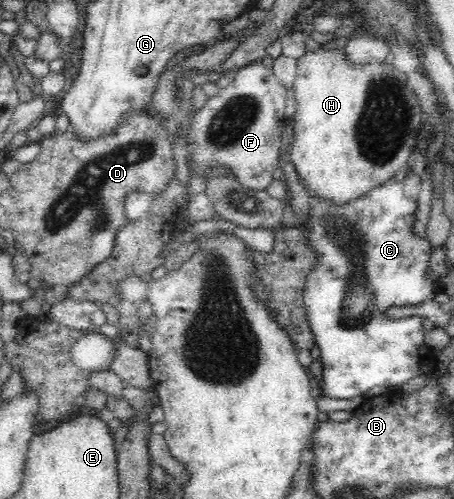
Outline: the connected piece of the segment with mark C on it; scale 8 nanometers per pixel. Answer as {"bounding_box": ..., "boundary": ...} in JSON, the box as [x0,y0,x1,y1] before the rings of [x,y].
{"bounding_box":[303,180,437,399],"boundary":[[[395,180],[386,181],[386,184],[380,185],[378,188],[371,189],[365,195],[350,201],[349,204],[342,206],[335,206],[329,204],[327,200],[317,199],[311,206],[310,217],[307,221],[308,237],[310,237],[310,244],[317,254],[314,268],[307,276],[306,284],[304,285],[303,299],[308,315],[309,327],[313,332],[315,338],[315,345],[320,351],[320,362],[322,366],[322,381],[323,395],[333,397],[333,399],[351,399],[352,397],[363,396],[367,391],[373,387],[384,385],[389,390],[400,389],[403,384],[414,377],[420,375],[427,375],[433,369],[433,359],[435,354],[429,353],[424,347],[423,339],[425,337],[425,327],[421,324],[421,316],[401,317],[401,319],[391,320],[385,316],[387,307],[391,305],[413,305],[417,306],[424,301],[432,300],[435,297],[433,291],[437,282],[430,276],[429,256],[431,255],[430,246],[427,243],[427,238],[417,238],[413,236],[411,227],[413,227],[413,213],[417,202],[415,199],[409,200],[403,196],[403,182],[395,182]]]}

